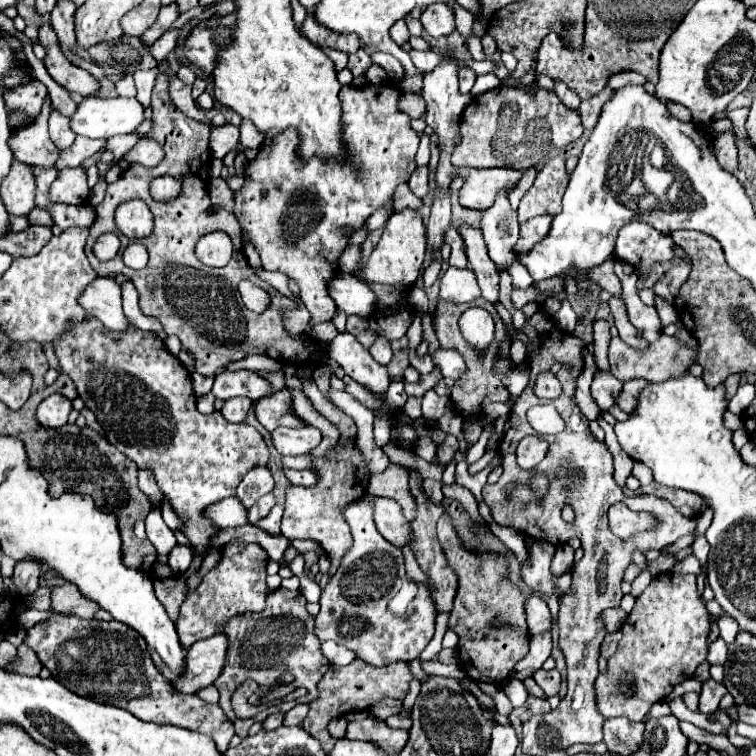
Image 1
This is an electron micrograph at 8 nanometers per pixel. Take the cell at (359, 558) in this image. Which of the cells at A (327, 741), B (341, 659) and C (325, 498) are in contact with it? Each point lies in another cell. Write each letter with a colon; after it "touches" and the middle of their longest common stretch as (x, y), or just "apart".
A: touches (380, 666)
B: touches (341, 644)
C: touches (351, 535)

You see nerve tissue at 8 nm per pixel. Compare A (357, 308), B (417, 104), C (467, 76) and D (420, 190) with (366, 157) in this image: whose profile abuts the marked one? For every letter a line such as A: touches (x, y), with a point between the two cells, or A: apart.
A: touches (329, 292)
B: touches (400, 109)
C: apart
D: touches (411, 174)

